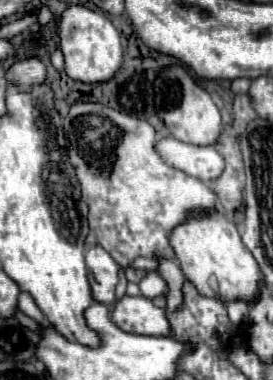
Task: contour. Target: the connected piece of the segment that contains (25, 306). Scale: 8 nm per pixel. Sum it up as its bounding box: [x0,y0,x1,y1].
[18,293,44,321]

